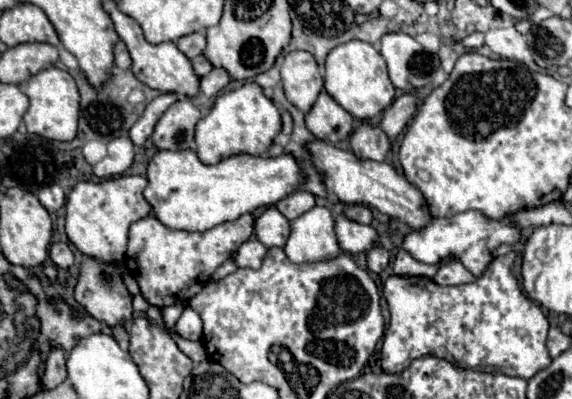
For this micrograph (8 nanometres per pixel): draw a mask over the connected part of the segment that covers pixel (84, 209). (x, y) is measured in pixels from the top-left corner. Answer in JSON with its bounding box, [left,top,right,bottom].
[66,176,150,268]

